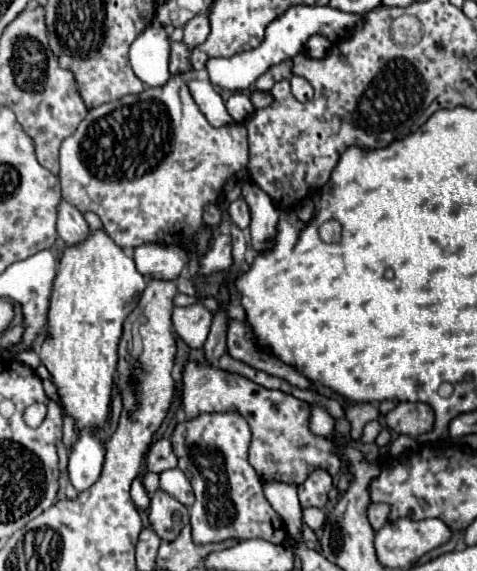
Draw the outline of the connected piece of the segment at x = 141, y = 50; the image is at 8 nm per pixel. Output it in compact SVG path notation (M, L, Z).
M152 22L130 46L130 66L148 86L162 86L170 80L168 72L170 38L160 22Z

